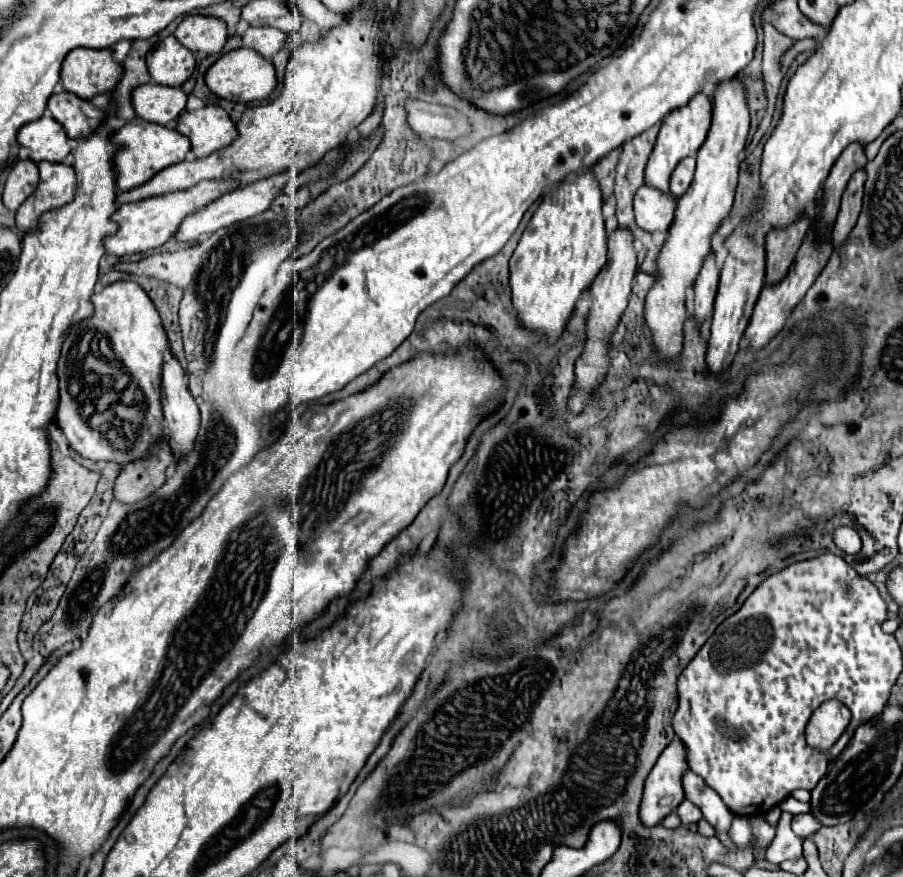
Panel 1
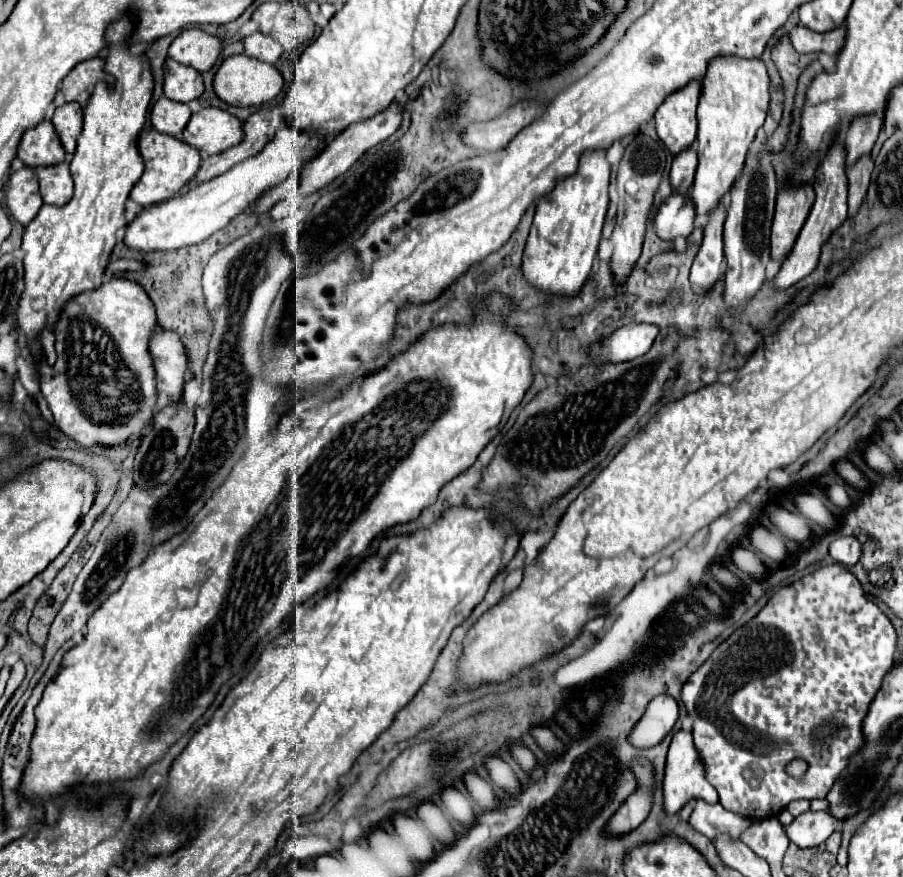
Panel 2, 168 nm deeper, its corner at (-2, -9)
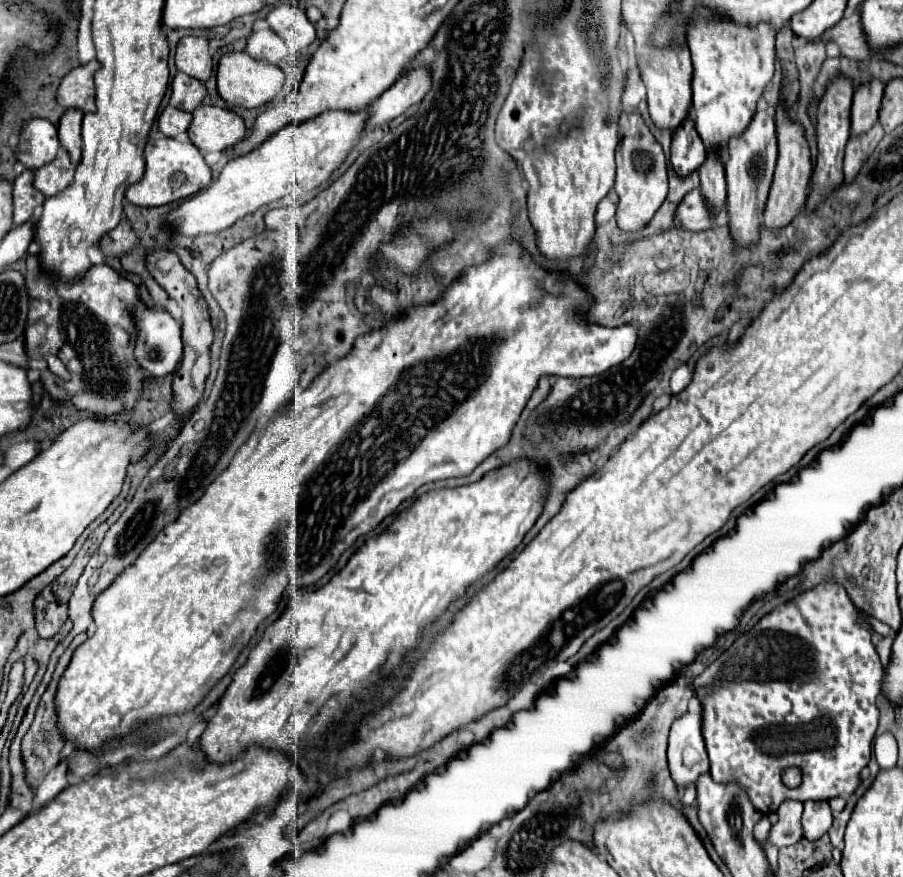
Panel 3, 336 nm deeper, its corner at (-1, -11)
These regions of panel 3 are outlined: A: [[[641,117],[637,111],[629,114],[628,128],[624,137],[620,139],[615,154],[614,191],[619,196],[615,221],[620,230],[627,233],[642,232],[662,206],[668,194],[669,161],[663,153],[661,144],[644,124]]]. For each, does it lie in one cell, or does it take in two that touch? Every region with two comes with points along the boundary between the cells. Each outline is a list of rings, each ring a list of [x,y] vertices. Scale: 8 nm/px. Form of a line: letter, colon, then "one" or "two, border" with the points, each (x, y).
A: one

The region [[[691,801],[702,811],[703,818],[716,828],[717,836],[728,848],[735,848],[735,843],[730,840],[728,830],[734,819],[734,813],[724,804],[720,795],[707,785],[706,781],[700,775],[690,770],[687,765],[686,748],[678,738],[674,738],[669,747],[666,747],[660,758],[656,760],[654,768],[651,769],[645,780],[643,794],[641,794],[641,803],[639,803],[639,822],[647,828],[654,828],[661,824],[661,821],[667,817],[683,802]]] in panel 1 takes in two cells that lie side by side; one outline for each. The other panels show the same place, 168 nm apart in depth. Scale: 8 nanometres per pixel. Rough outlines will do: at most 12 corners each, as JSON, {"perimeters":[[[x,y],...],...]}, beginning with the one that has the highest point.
{"perimeters":[[[674,738],[645,780],[639,822],[661,824],[684,800],[686,748]],[[689,768],[682,777],[684,799],[700,808],[728,848],[735,815],[720,795]]]}

